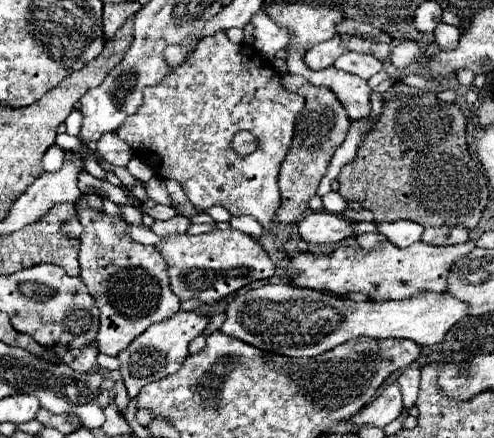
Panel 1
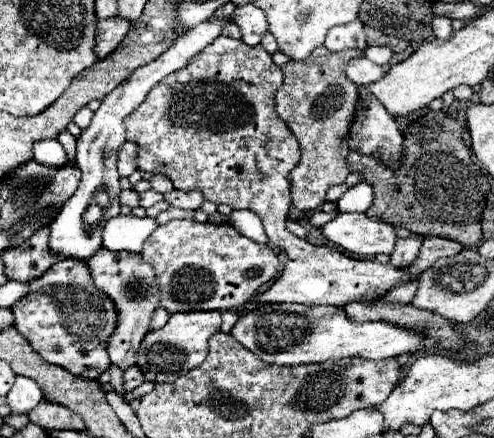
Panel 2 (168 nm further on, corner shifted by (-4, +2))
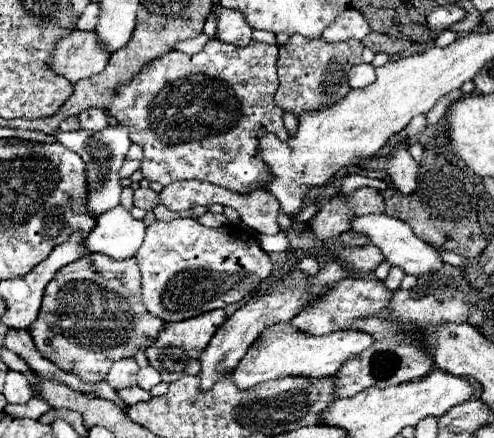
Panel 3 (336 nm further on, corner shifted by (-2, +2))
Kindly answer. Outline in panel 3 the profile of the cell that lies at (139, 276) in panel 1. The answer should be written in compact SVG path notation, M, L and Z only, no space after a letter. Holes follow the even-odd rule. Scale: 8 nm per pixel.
M132 358L118 360L116 364L112 364L112 368L106 376L106 382L116 390L130 388L130 386L136 386L136 372L138 372L136 360L132 360Z

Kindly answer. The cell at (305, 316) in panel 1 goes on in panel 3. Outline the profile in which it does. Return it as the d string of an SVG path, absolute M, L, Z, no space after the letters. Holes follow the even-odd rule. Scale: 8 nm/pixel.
M278 324L264 334L248 348L246 356L240 360L240 364L232 372L234 384L238 384L240 390L248 390L256 384L262 384L266 380L274 378L286 378L286 376L306 376L306 378L324 378L336 374L336 370L342 366L344 360L348 360L352 354L360 354L372 344L372 336L364 332L332 332L324 336L308 336L294 330L290 324Z

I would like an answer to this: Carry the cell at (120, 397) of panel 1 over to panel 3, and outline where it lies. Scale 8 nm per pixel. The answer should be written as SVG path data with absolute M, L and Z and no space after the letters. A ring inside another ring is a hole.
M146 366L146 368L140 368L138 372L138 386L144 388L144 390L152 390L156 384L160 384L162 378L160 374L152 368L152 366Z

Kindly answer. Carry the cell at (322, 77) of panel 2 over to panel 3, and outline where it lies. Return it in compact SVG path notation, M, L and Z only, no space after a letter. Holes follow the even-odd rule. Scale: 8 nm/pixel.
M290 36L288 44L280 46L278 56L278 90L274 94L276 104L284 112L294 112L302 116L306 110L316 110L322 104L334 104L342 100L350 86L348 86L348 70L352 64L362 62L362 42L360 40L344 40L338 44L328 44L326 40L308 40L304 36Z

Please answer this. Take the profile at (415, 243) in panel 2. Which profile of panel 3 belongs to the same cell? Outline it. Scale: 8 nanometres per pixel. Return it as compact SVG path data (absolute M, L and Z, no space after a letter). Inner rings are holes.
M392 268L390 270L390 274L388 274L388 278L384 280L384 286L386 288L390 288L390 290L398 290L400 288L400 282L402 282L402 278L404 278L404 272L400 270L400 268Z

